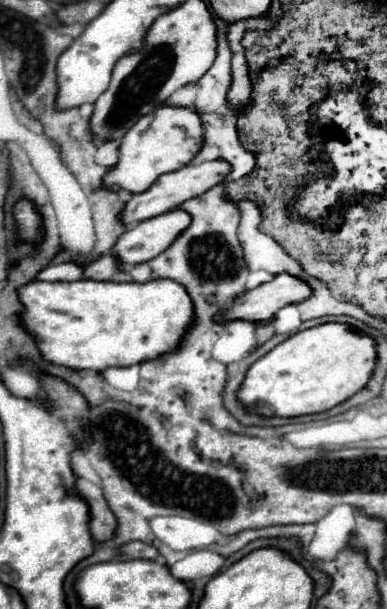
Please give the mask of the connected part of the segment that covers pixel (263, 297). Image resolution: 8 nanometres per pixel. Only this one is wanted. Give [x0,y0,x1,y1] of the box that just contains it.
[217,273,313,323]

